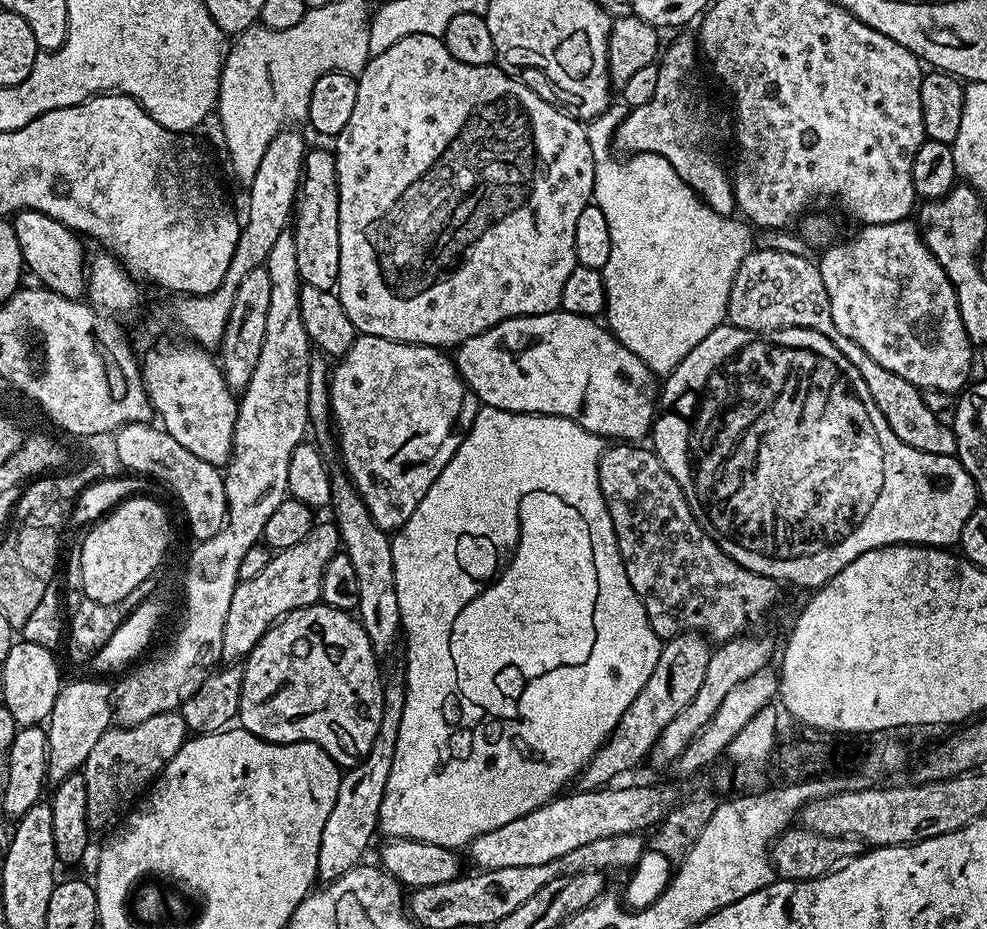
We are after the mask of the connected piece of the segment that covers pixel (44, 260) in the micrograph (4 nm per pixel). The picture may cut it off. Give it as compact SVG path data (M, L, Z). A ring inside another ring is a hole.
M41 212L15 213L11 225L14 234L18 234L18 246L22 250L25 269L33 272L40 279L37 281L50 291L68 300L80 300L86 292L85 241L62 222Z

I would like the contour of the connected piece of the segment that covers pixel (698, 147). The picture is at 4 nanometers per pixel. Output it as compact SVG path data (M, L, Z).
M680 36L669 48L667 45L663 49L658 60L658 83L650 102L625 115L612 135L612 148L620 154L649 152L666 158L666 162L674 166L678 178L694 189L707 208L719 216L732 216L737 207L729 173L726 168L724 172L715 154L707 148L712 124L707 120L708 108L700 101L696 80L692 77L696 72L696 56L698 60L698 44L693 37L691 40L688 36Z

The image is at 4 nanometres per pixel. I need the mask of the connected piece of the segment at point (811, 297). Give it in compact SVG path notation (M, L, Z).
M757 247L748 253L736 271L734 282L730 286L728 299L727 323L742 330L751 332L777 332L783 328L809 328L818 330L818 334L826 334L846 359L862 374L862 382L870 389L870 400L878 410L882 410L882 418L906 442L906 446L914 446L923 452L935 456L956 455L956 435L951 427L944 424L941 417L930 406L926 406L924 393L915 388L906 378L894 374L894 370L886 370L878 366L858 342L850 342L846 334L834 326L834 317L830 314L830 298L826 294L826 286L822 283L820 265L808 256L784 253L782 250Z

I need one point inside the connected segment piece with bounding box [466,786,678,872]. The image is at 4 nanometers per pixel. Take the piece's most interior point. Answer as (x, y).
(567, 822)

